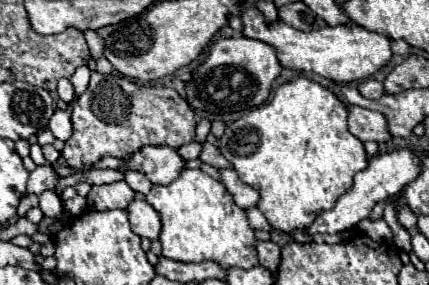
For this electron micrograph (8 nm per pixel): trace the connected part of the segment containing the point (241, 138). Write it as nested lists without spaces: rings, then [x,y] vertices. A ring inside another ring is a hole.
[[[298,77],[280,85],[274,99],[254,107],[248,115],[228,123],[218,149],[232,163],[240,179],[252,185],[260,193],[258,209],[264,213],[268,223],[282,231],[306,229],[318,211],[332,209],[340,195],[352,189],[352,177],[368,165],[364,143],[348,131],[348,107],[330,89],[318,85],[312,79]]]

